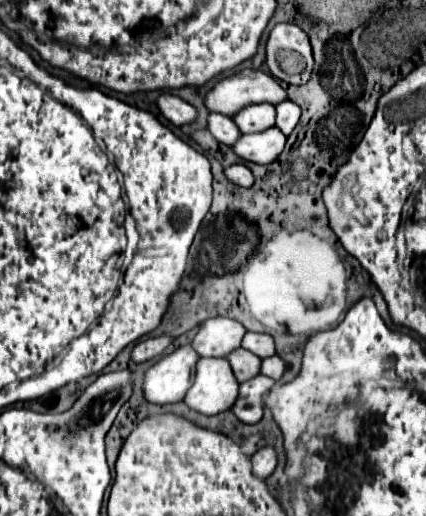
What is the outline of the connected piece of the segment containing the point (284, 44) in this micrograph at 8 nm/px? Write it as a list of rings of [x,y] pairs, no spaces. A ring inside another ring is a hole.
[[[278,24],[270,38],[268,38],[268,46],[266,46],[266,56],[268,56],[268,66],[270,66],[270,72],[272,76],[288,82],[288,84],[306,84],[310,80],[310,72],[312,72],[312,46],[310,46],[310,40],[308,40],[308,34],[294,26],[294,24]],[[280,50],[294,50],[298,54],[302,54],[306,58],[306,70],[298,76],[288,76],[280,70],[278,66],[278,52]]]

